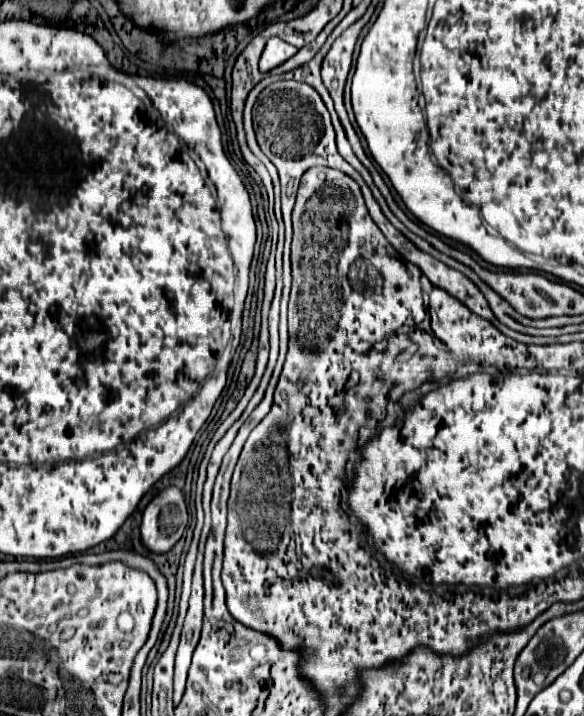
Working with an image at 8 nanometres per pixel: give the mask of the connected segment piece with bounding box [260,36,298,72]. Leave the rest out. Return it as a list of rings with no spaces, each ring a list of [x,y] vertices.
[[[272,36],[272,38],[268,40],[264,52],[262,52],[260,70],[262,70],[262,72],[270,72],[272,68],[276,68],[278,64],[286,62],[286,60],[288,60],[290,56],[294,56],[296,52],[298,52],[298,50],[296,50],[292,44],[284,42],[284,40],[278,38],[278,36]]]

